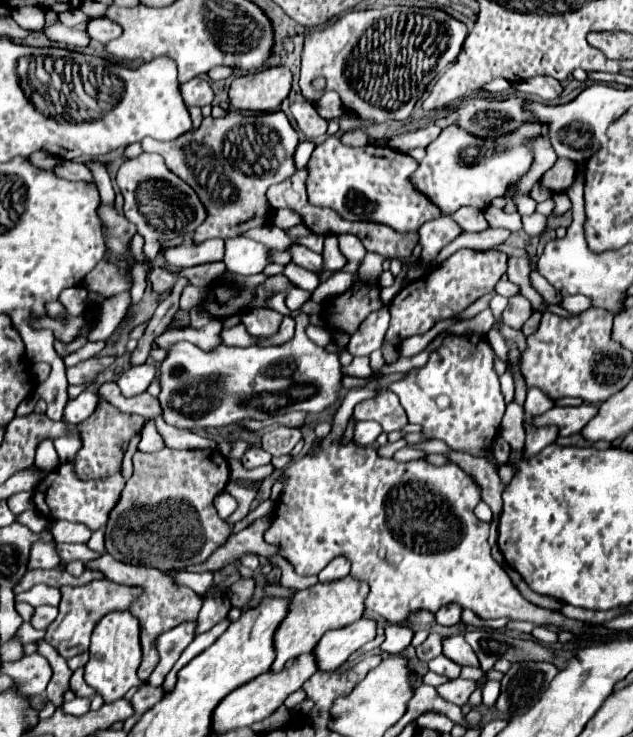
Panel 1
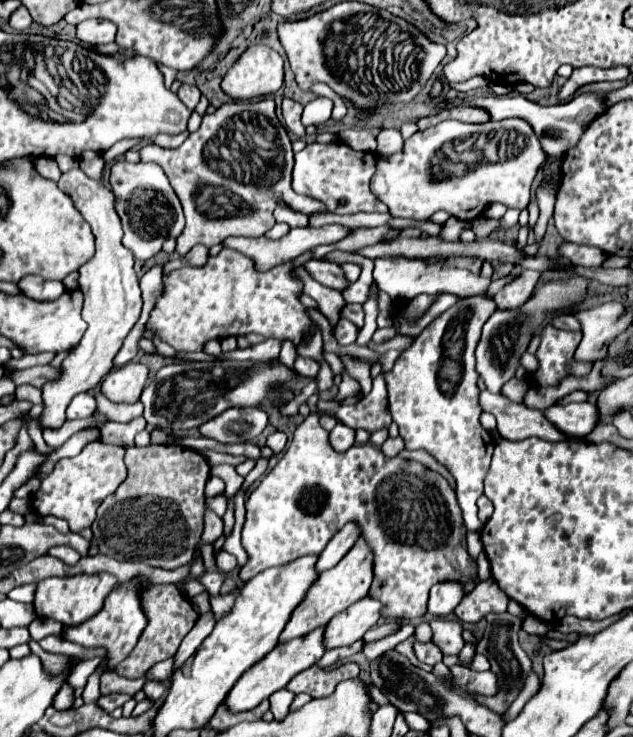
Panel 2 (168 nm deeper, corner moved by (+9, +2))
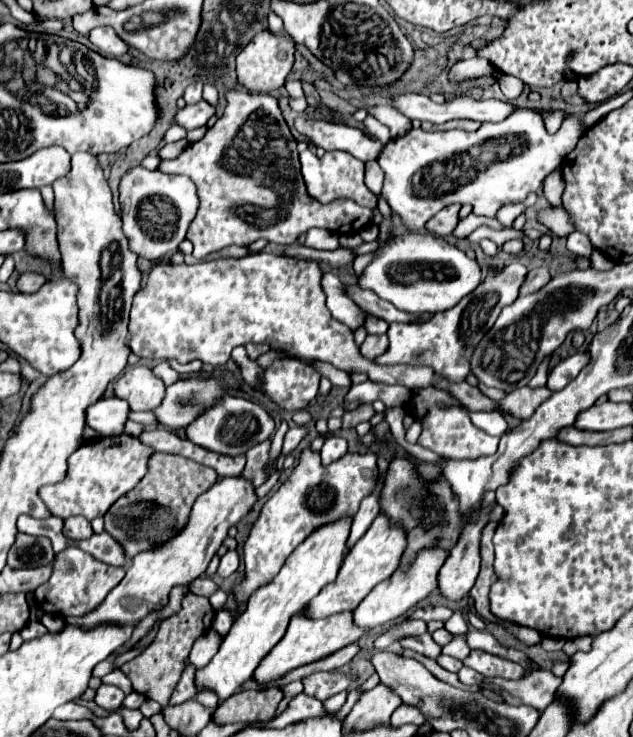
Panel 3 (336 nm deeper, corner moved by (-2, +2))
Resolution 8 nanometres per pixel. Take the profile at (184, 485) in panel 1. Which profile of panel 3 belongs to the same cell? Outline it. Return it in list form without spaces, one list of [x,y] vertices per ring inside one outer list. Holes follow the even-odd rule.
[[[156,451],[152,459],[148,459],[148,473],[142,481],[108,509],[104,519],[106,531],[124,547],[128,561],[142,551],[152,551],[182,531],[190,519],[194,499],[208,491],[208,487],[216,483],[216,477],[216,471],[192,459]]]

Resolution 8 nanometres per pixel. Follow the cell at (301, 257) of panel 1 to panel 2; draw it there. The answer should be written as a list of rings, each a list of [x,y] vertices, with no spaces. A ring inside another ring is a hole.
[[[311,259],[305,263],[305,269],[309,271],[309,275],[319,281],[325,287],[331,287],[335,291],[345,291],[349,287],[349,281],[345,279],[343,269],[337,263],[329,263],[329,261],[319,261],[319,259]]]

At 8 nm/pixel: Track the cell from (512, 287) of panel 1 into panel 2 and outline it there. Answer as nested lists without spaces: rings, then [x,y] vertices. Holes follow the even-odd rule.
[[[387,257],[387,259],[375,259],[375,269],[373,269],[373,281],[379,287],[379,291],[385,291],[391,301],[395,303],[409,303],[417,295],[441,295],[441,293],[451,293],[457,297],[469,297],[477,295],[489,289],[491,279],[483,279],[479,275],[473,275],[467,269],[453,269],[453,267],[443,267],[443,261],[429,263],[429,259],[407,259],[407,257]]]

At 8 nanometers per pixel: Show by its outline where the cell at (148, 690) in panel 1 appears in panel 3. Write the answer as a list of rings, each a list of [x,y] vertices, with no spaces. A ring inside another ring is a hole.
[[[100,685],[100,689],[96,691],[96,703],[100,707],[104,707],[106,711],[118,711],[122,707],[122,701],[124,701],[124,691],[114,687],[114,685]]]

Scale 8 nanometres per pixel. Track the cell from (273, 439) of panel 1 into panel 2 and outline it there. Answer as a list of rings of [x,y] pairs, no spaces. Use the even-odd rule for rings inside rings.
[[[275,431],[273,435],[269,435],[267,439],[267,447],[273,449],[273,453],[281,453],[285,449],[285,443],[287,443],[287,435],[281,433],[281,431]]]

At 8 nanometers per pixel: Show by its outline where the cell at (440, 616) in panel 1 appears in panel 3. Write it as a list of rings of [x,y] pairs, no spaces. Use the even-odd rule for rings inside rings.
[[[494,503],[480,511],[480,521],[476,525],[466,525],[460,541],[446,557],[438,573],[438,593],[444,599],[460,601],[474,587],[480,569],[480,531],[486,525],[492,507]]]

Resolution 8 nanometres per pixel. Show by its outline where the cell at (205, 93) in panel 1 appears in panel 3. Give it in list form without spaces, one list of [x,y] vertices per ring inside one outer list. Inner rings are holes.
[[[198,81],[198,83],[192,83],[192,85],[188,85],[186,87],[186,91],[184,91],[184,101],[190,105],[190,103],[198,103],[198,101],[202,101],[202,83]]]

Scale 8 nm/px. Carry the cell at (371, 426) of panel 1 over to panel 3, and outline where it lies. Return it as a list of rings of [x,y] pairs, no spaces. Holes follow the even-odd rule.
[[[328,437],[320,453],[322,453],[322,461],[328,465],[328,463],[340,459],[346,451],[348,451],[348,441],[346,439],[342,439],[342,437]]]

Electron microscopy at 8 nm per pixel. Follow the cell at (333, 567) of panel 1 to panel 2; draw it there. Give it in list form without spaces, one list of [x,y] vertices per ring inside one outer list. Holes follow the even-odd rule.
[[[347,523],[341,531],[337,531],[333,535],[333,539],[327,543],[327,547],[323,549],[323,553],[319,555],[317,561],[317,571],[325,571],[337,565],[337,561],[341,561],[341,557],[353,547],[353,543],[357,541],[357,537],[361,535],[357,523]]]

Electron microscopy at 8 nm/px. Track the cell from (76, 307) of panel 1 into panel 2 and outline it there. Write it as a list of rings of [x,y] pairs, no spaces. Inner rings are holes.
[[[25,275],[17,287],[31,299],[45,301],[45,299],[57,299],[61,291],[65,291],[65,285],[61,281],[45,281],[39,275]]]

